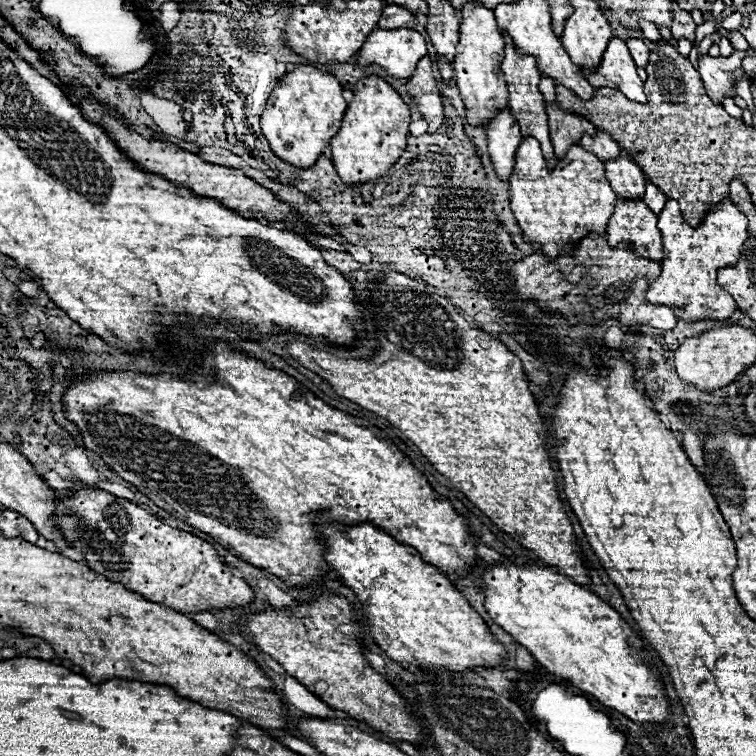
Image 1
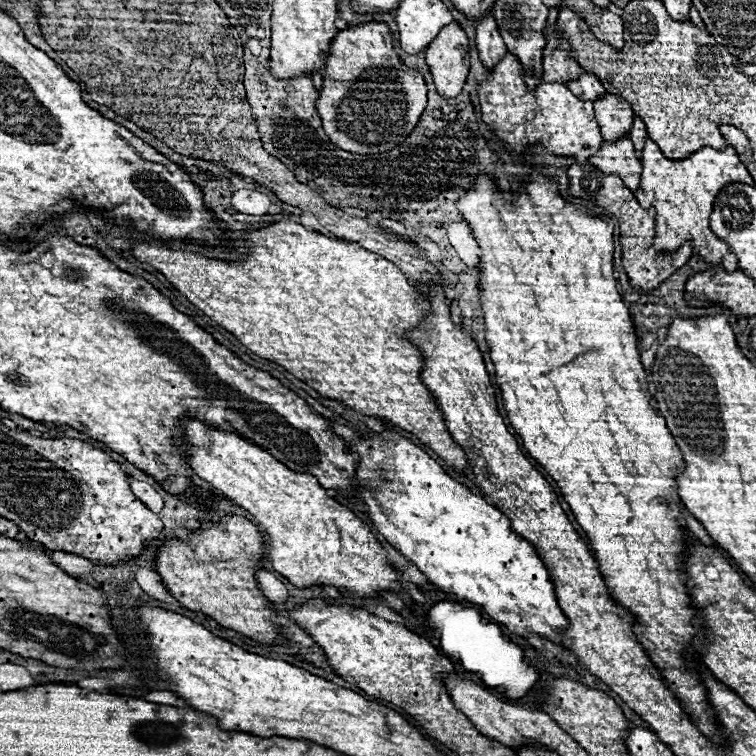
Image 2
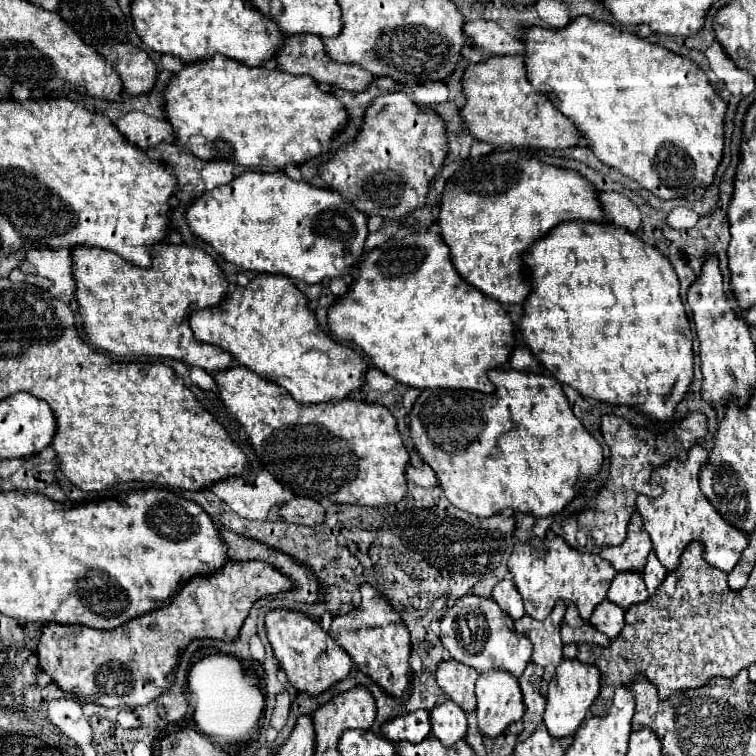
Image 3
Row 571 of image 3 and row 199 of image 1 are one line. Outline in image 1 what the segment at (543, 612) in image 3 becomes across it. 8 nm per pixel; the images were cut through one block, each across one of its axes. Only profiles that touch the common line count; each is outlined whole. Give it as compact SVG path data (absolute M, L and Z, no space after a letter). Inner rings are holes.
M526 136L516 150L516 164L510 176L510 208L522 228L526 242L542 244L542 252L554 260L556 254L568 252L588 232L606 234L608 220L614 212L616 194L604 174L604 162L584 150L580 144L570 146L566 156L556 162L554 170L546 168L538 140Z

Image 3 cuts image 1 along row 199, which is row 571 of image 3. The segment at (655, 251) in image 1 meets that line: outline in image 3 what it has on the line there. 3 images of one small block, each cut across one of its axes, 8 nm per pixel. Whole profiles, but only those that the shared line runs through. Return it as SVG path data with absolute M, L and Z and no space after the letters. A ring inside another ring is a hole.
M634 512L628 524L628 536L622 542L622 546L604 546L600 556L606 558L618 572L642 570L650 550L652 550L650 536L644 530L640 514Z

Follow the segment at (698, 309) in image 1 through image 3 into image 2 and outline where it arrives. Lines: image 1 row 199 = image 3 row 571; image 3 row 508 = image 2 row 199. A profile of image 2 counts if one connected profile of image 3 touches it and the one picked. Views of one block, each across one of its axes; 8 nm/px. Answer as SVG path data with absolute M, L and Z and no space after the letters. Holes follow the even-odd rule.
M648 138L642 150L642 164L644 170L640 190L636 190L636 200L640 200L642 208L656 210L654 250L674 252L678 250L678 246L682 246L682 242L692 242L696 256L700 256L704 262L712 266L720 264L722 258L728 254L728 246L718 236L714 236L714 232L708 226L714 198L718 196L718 190L722 190L722 186L728 186L730 182L755 185L744 164L738 160L734 148L728 146L726 150L718 152L706 146L696 154L688 156L686 160L668 160L660 152L660 148Z

